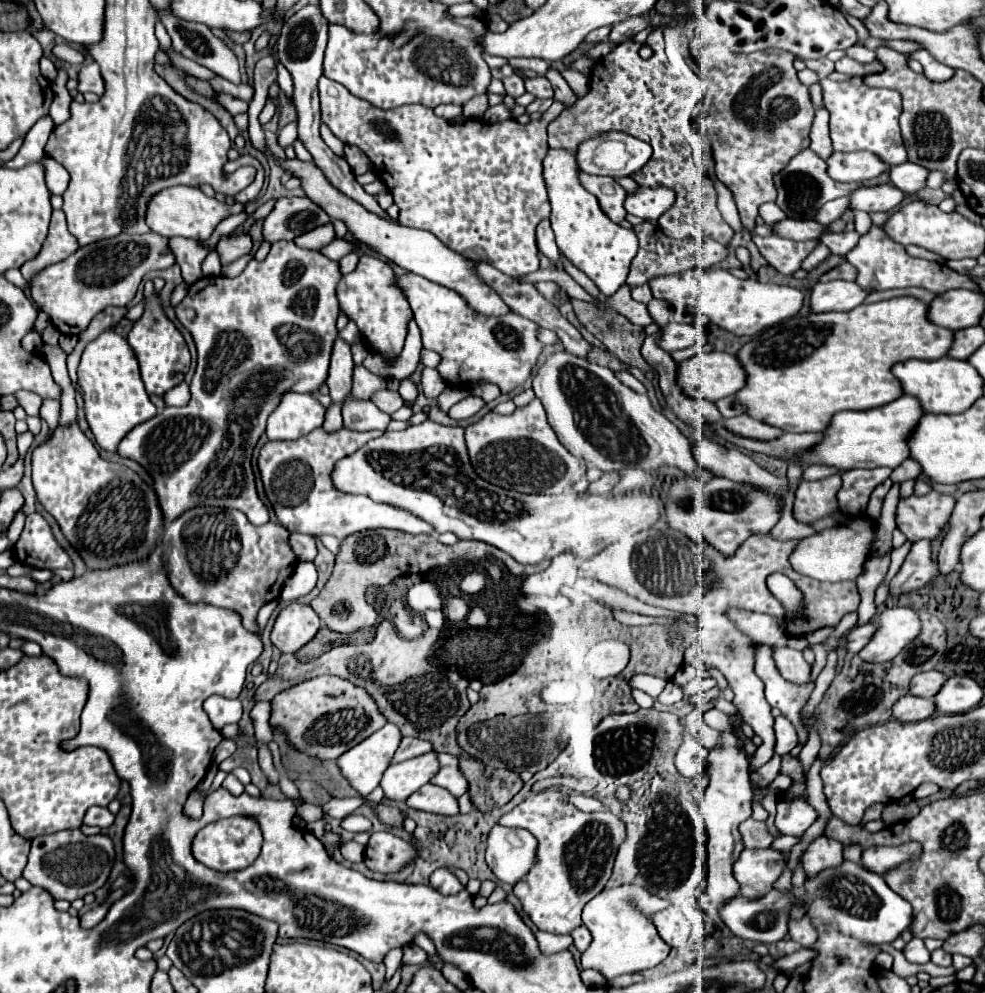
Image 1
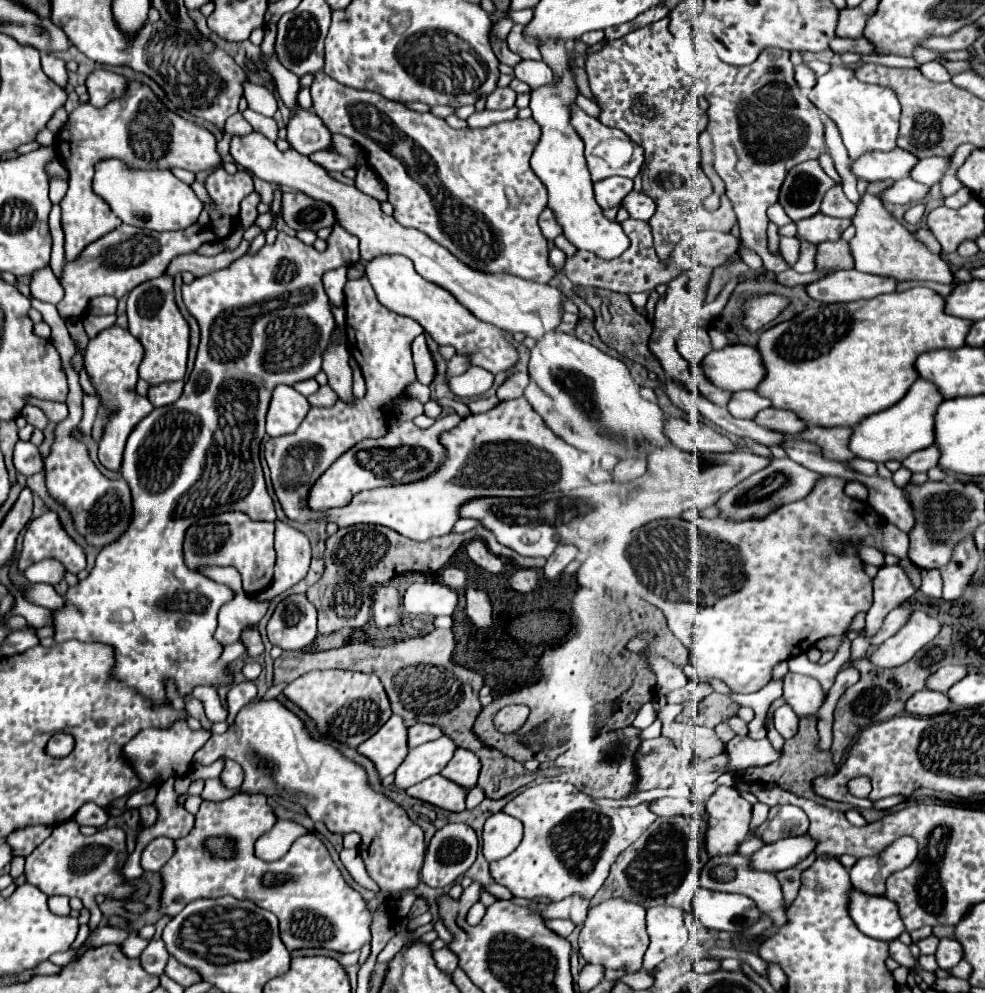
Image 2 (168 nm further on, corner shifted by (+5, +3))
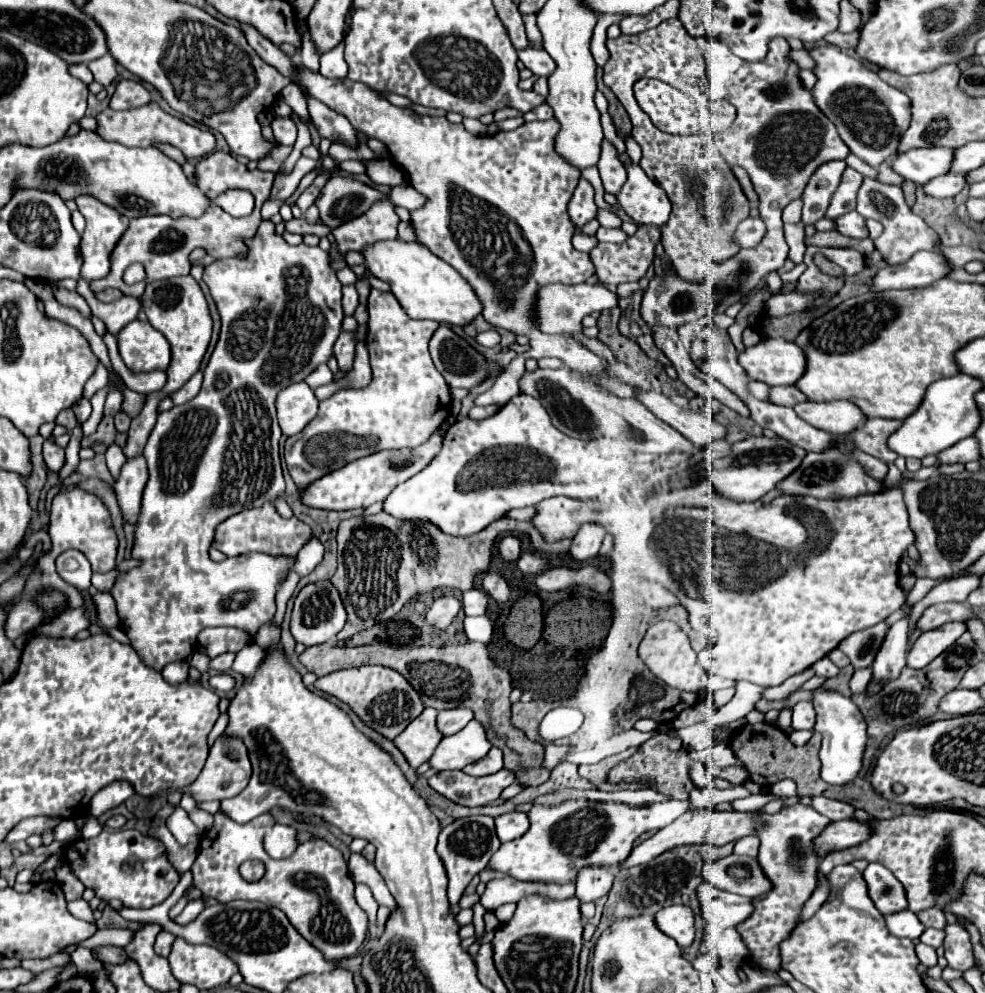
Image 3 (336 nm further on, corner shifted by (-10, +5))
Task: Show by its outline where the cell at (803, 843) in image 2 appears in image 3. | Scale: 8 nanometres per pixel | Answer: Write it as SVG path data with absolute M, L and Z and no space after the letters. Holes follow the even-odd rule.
M835 821L829 823L823 833L813 839L813 851L817 857L825 857L829 851L839 851L843 847L859 845L869 837L867 823L861 821Z

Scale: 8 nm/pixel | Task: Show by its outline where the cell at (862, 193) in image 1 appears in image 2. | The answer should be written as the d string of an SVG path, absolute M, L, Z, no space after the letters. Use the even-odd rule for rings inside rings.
M900 179L890 189L884 191L882 201L884 203L920 203L930 193L930 187L924 187L922 183L914 183L914 179Z

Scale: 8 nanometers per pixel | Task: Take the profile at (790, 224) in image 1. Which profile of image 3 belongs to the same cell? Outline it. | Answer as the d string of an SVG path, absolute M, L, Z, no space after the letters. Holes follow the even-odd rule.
M857 211L841 215L833 221L835 221L835 231L839 231L841 235L847 235L847 237L853 237L853 239L865 239L867 237L865 219Z

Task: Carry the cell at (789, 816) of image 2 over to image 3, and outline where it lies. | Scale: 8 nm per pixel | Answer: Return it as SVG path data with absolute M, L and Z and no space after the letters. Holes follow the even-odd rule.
M801 803L789 805L775 815L757 811L753 813L753 817L755 821L761 821L761 827L755 833L761 841L757 859L759 865L763 865L763 873L771 877L775 889L771 889L767 897L755 897L753 915L747 921L743 921L743 925L737 925L737 931L741 933L745 945L749 947L751 959L765 969L777 971L781 967L779 943L793 931L803 903L811 897L813 889L817 887L819 859L811 851L811 841L829 825L829 819L817 813L811 805Z

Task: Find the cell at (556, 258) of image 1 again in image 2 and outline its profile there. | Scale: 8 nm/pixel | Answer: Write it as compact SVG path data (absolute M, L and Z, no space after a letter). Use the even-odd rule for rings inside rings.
M548 207L540 215L540 229L548 241L554 241L558 235L562 235L560 225L556 223L556 217L552 215L552 209L548 209Z

